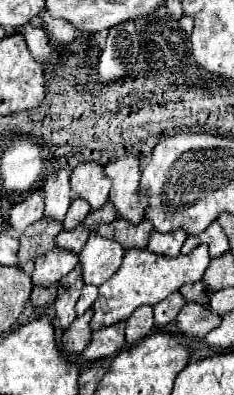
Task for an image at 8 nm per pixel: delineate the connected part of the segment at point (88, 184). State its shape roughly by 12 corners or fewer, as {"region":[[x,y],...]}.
{"region":[[97,162],[77,164],[73,194],[91,208],[107,202],[111,180]]}

